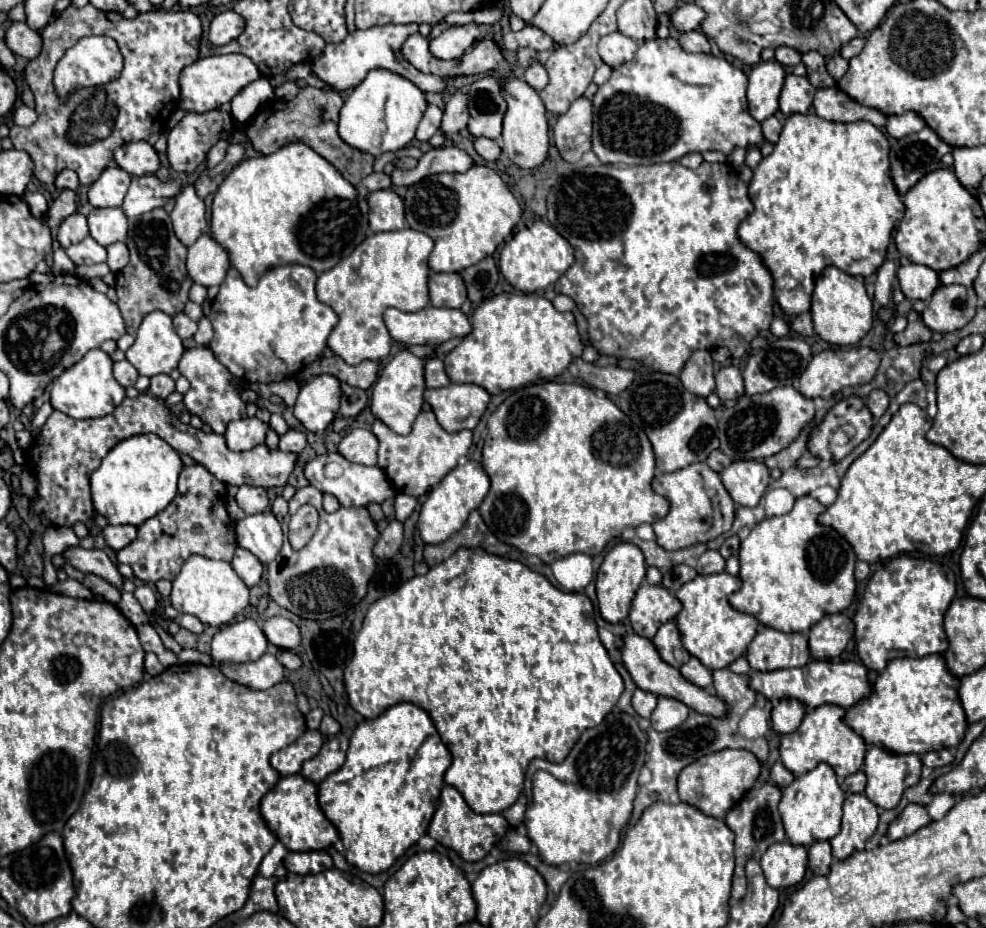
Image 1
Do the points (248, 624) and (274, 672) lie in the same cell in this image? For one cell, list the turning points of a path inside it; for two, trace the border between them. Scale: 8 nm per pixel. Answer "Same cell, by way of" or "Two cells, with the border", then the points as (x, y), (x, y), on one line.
Two cells, with the border (219, 667), (221, 664), (223, 664), (223, 662), (247, 663), (250, 661), (256, 661), (256, 659), (262, 657), (264, 653), (267, 653)

